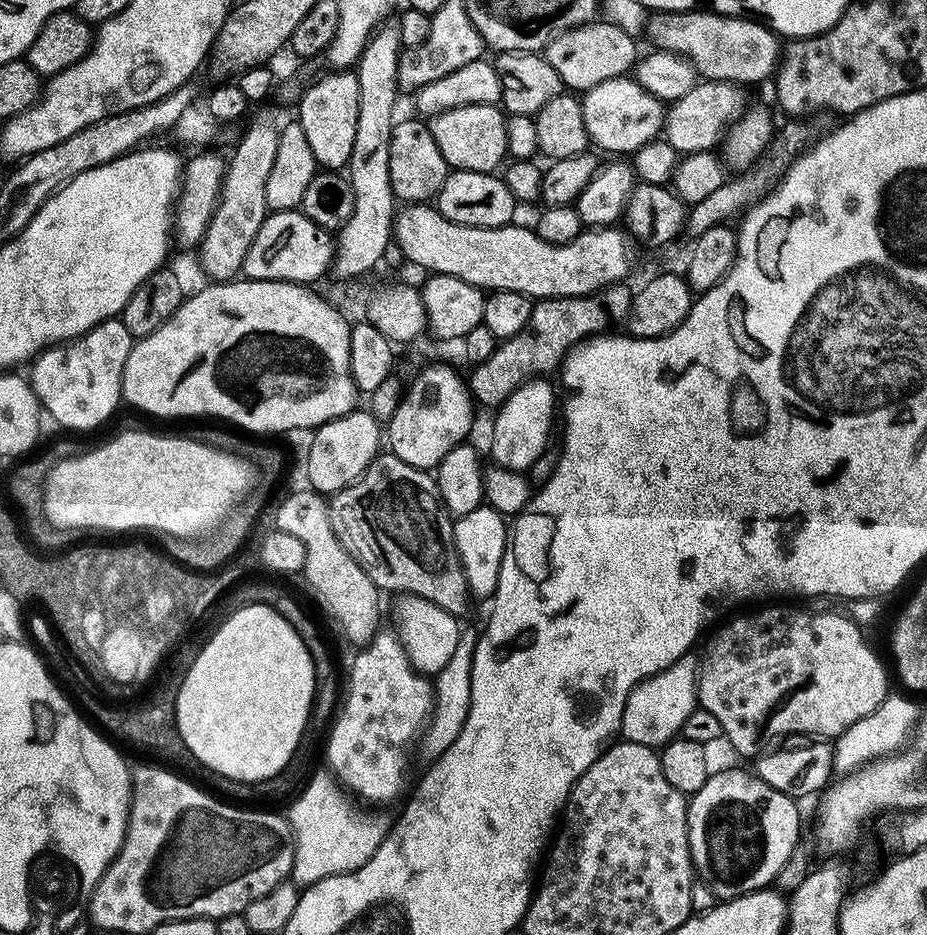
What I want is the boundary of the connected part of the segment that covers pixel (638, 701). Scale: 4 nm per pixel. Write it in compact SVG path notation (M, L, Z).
M689 654L678 658L678 662L674 662L666 670L648 676L641 684L634 686L620 723L620 732L625 741L663 746L681 735L686 718L690 718L692 711L698 706L698 660L694 657L695 655Z

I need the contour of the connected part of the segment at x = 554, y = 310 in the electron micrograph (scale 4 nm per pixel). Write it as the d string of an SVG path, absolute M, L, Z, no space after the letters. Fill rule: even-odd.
M621 282L612 284L608 288L602 288L599 292L591 292L588 296L553 296L551 298L540 298L533 303L530 322L518 330L508 340L497 343L494 354L483 360L481 364L471 369L472 377L467 377L466 383L472 393L473 401L477 405L485 404L489 410L495 410L504 403L506 397L518 386L522 386L527 380L543 377L545 374L552 374L563 365L564 357L576 347L582 340L589 339L607 333L615 324L623 325L631 312L633 289L628 289L627 283Z

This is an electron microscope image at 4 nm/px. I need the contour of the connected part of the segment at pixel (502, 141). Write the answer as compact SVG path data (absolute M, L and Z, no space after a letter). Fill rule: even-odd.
M495 104L458 106L437 112L427 121L430 134L434 134L434 142L438 142L438 150L442 150L442 158L446 158L449 169L462 172L495 173L505 163L507 125L505 113Z

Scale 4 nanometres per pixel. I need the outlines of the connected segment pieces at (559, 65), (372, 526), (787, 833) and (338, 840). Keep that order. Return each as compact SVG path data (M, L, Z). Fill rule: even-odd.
M597 18L590 24L566 30L566 34L558 34L554 42L545 46L542 55L550 66L554 66L554 70L558 70L558 78L565 89L583 94L610 78L631 73L638 59L636 43L637 37L626 34L626 30L614 26L609 20Z
M391 454L377 455L359 480L348 484L330 500L332 525L342 546L366 570L366 574L385 593L416 595L428 599L452 616L464 618L468 603L474 600L462 570L460 555L454 542L453 517L440 501L440 491L431 471L415 468Z
M740 768L713 771L706 786L691 793L687 801L691 865L717 901L767 889L775 881L791 852L801 843L796 804L793 797L766 786L762 778Z
M309 779L299 795L291 801L292 809L286 812L292 834L296 838L296 857L290 877L291 883L296 886L311 886L322 878L356 872L366 866L366 862L370 862L388 834L390 820L384 816L375 816L372 813L375 811L357 806L335 779L327 779Z

